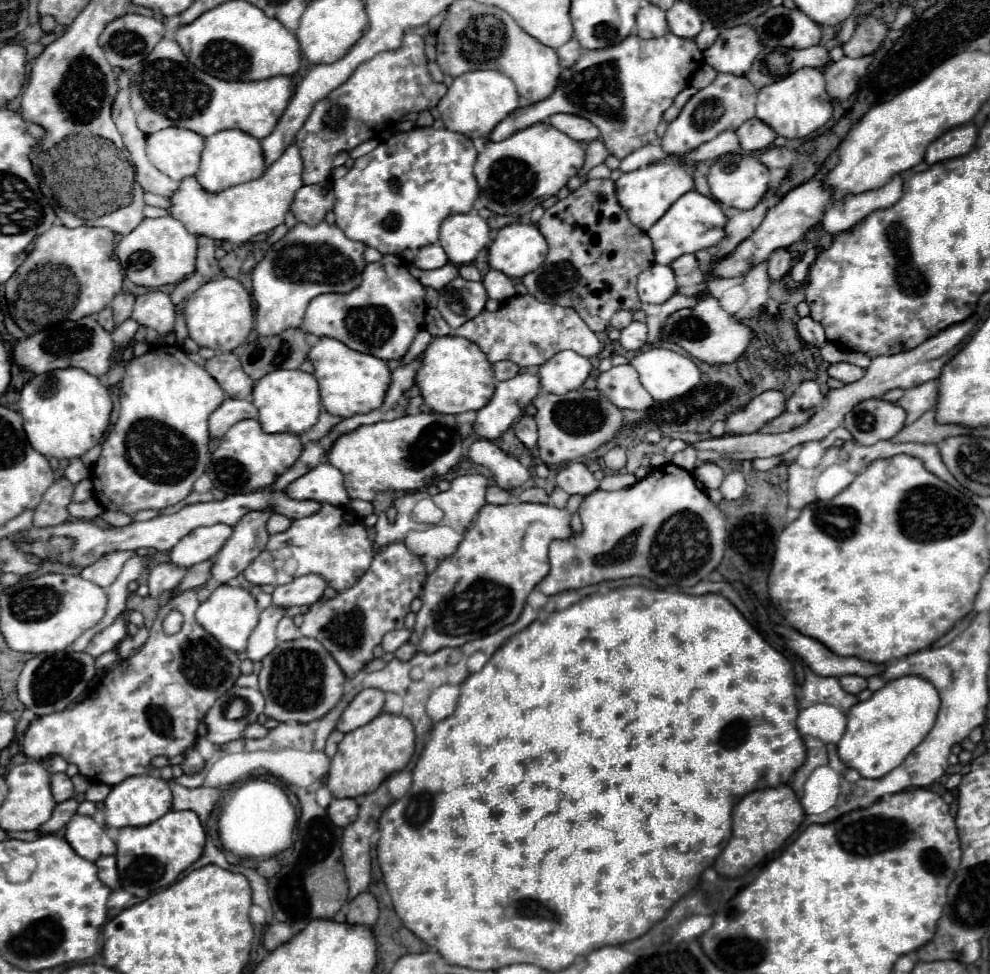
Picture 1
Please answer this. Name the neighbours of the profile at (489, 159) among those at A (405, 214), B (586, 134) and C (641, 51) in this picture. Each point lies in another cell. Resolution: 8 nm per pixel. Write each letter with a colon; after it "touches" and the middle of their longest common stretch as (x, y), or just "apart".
A: touches (475, 178)
B: touches (564, 133)
C: touches (515, 132)

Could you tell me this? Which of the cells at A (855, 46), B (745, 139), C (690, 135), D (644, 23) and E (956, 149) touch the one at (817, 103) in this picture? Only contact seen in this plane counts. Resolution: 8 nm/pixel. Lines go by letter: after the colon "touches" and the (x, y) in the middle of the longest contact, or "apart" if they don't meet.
A: apart
B: touches (767, 125)
C: touches (756, 102)
D: apart
E: apart

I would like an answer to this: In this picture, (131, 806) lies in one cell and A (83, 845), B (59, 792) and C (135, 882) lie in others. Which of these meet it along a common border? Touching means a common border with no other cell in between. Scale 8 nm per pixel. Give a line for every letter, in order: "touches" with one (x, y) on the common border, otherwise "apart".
A: touches (104, 826)
B: apart
C: touches (144, 825)

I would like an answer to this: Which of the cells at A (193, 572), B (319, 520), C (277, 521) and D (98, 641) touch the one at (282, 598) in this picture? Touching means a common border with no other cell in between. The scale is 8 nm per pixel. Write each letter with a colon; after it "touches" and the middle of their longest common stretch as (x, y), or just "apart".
A: apart
B: touches (305, 575)
C: apart
D: apart

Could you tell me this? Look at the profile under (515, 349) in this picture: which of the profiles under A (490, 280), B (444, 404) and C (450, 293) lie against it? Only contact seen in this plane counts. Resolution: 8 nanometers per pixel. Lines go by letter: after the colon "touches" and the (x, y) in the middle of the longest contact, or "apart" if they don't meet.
A: touches (508, 297)
B: touches (474, 343)
C: touches (468, 319)

